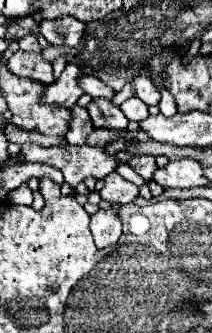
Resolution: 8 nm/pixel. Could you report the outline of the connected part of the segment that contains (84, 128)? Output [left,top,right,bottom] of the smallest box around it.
[66,105,94,145]

